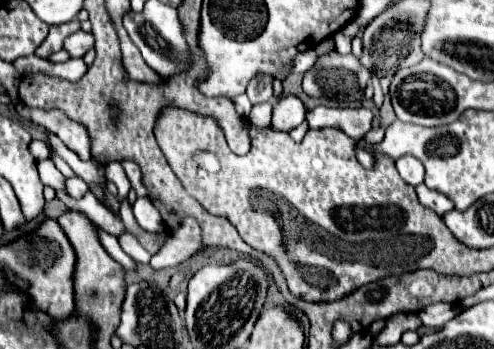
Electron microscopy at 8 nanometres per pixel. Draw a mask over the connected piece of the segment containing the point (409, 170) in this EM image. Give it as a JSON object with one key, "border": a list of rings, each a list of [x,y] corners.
{"border":[[[406,154],[406,156],[400,156],[396,160],[396,168],[400,172],[400,176],[410,184],[410,186],[418,186],[422,180],[424,180],[424,166],[422,162],[412,156],[412,154]]]}

